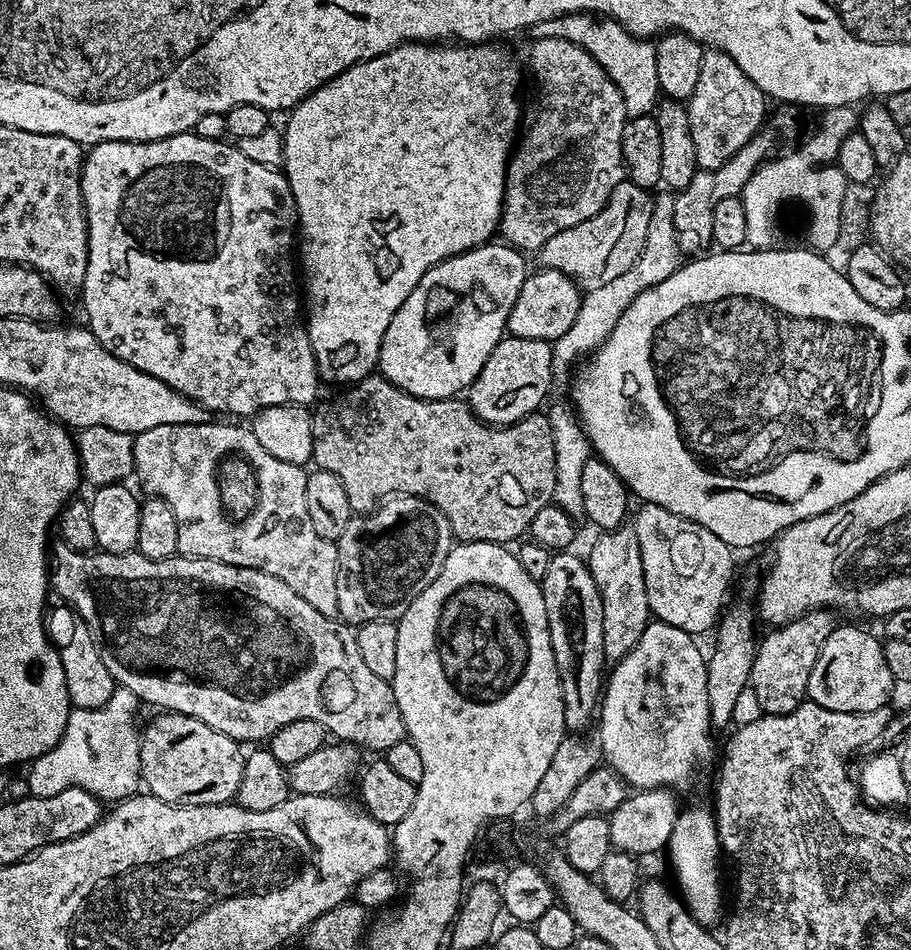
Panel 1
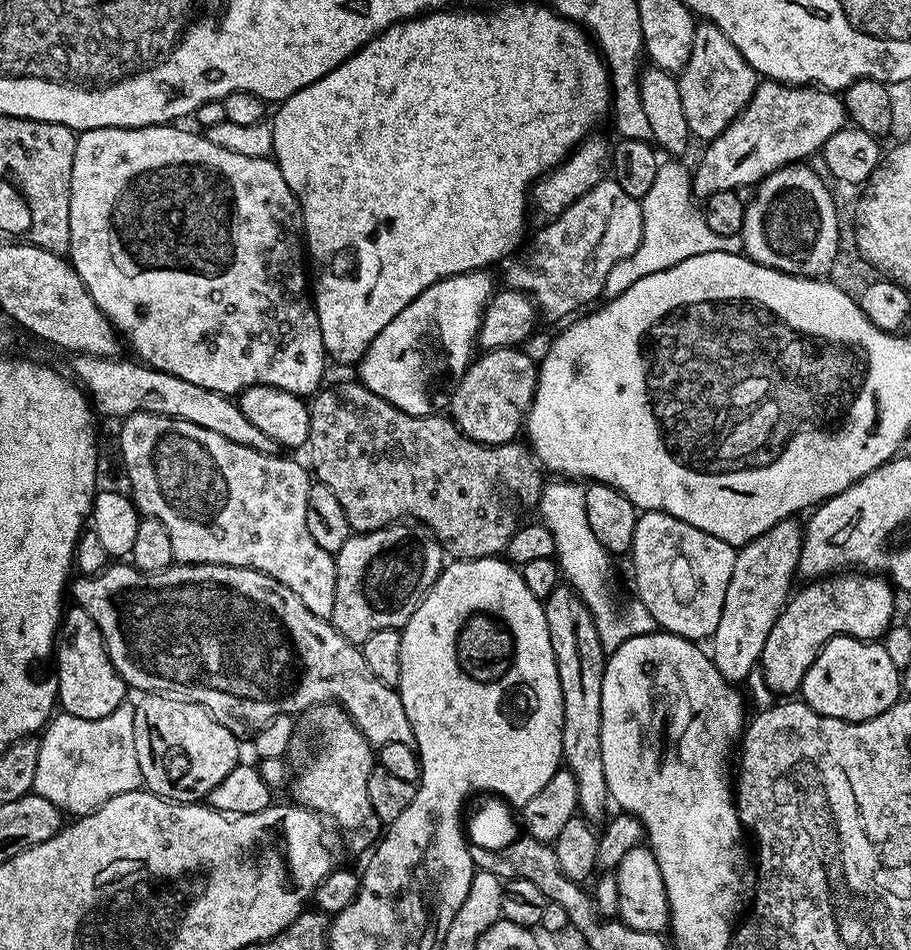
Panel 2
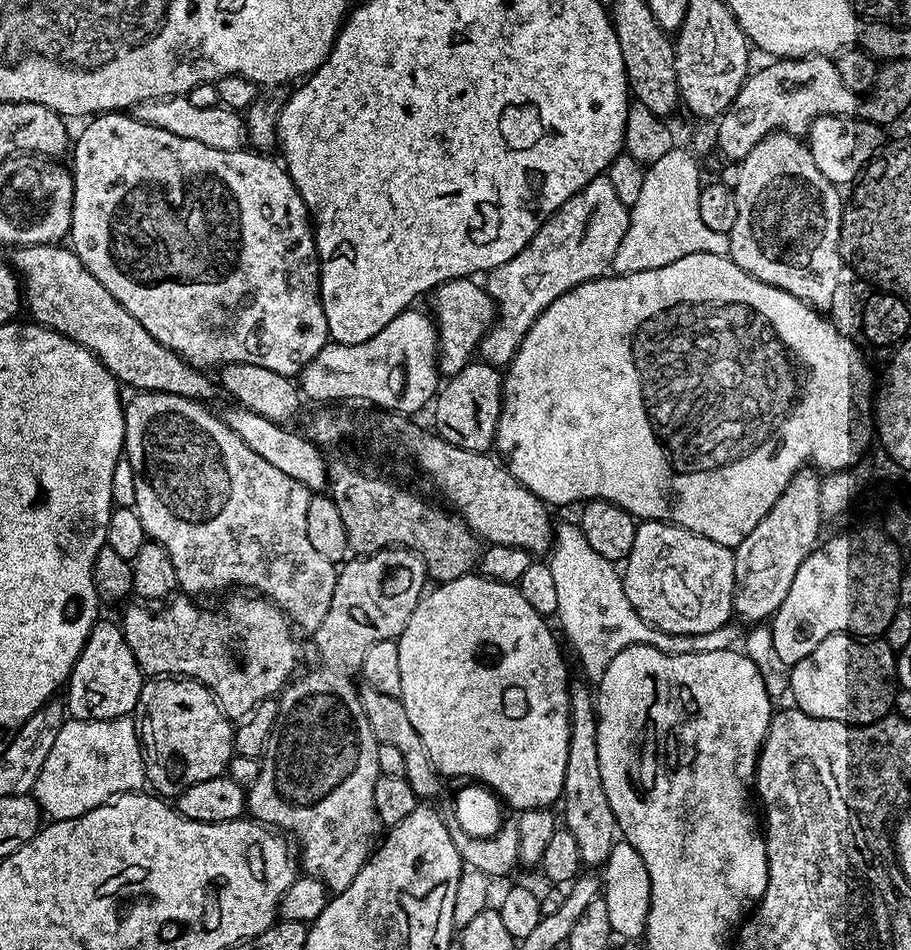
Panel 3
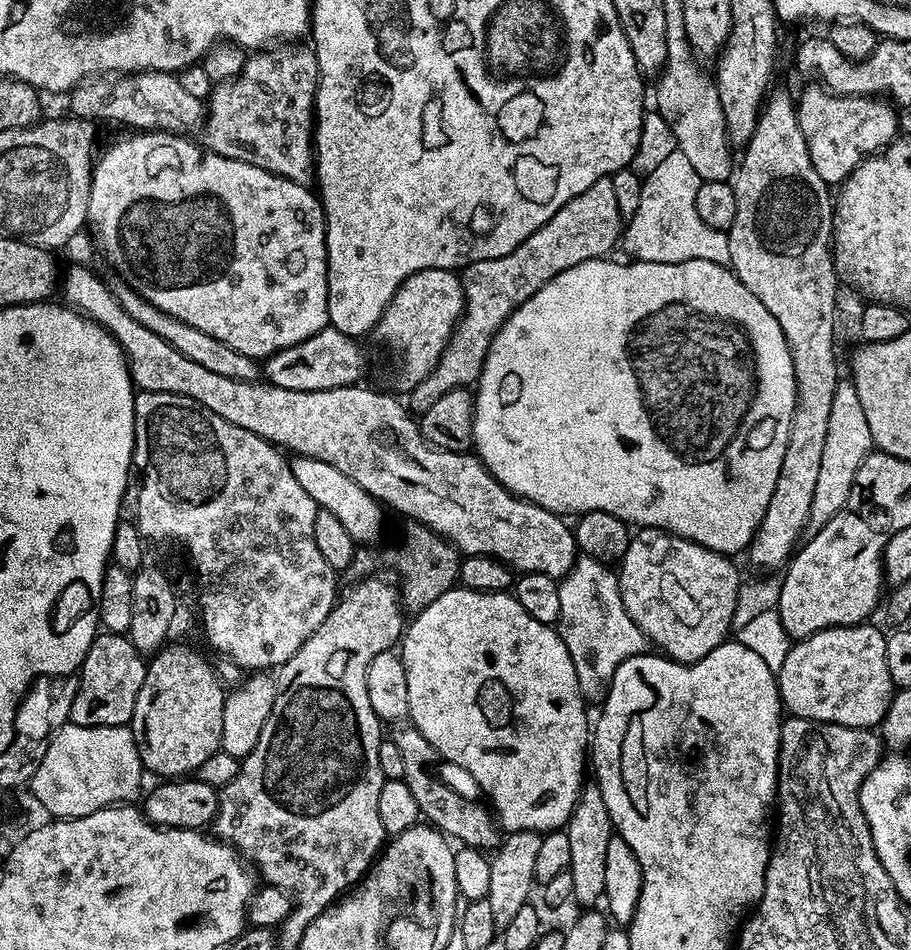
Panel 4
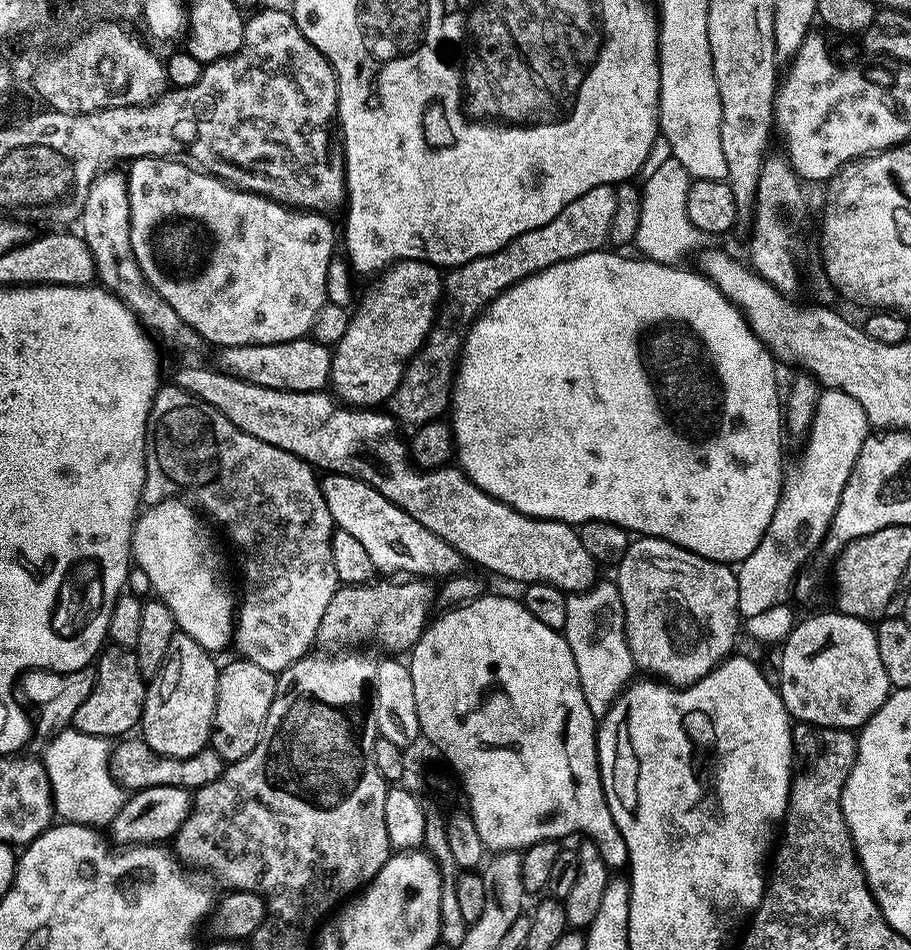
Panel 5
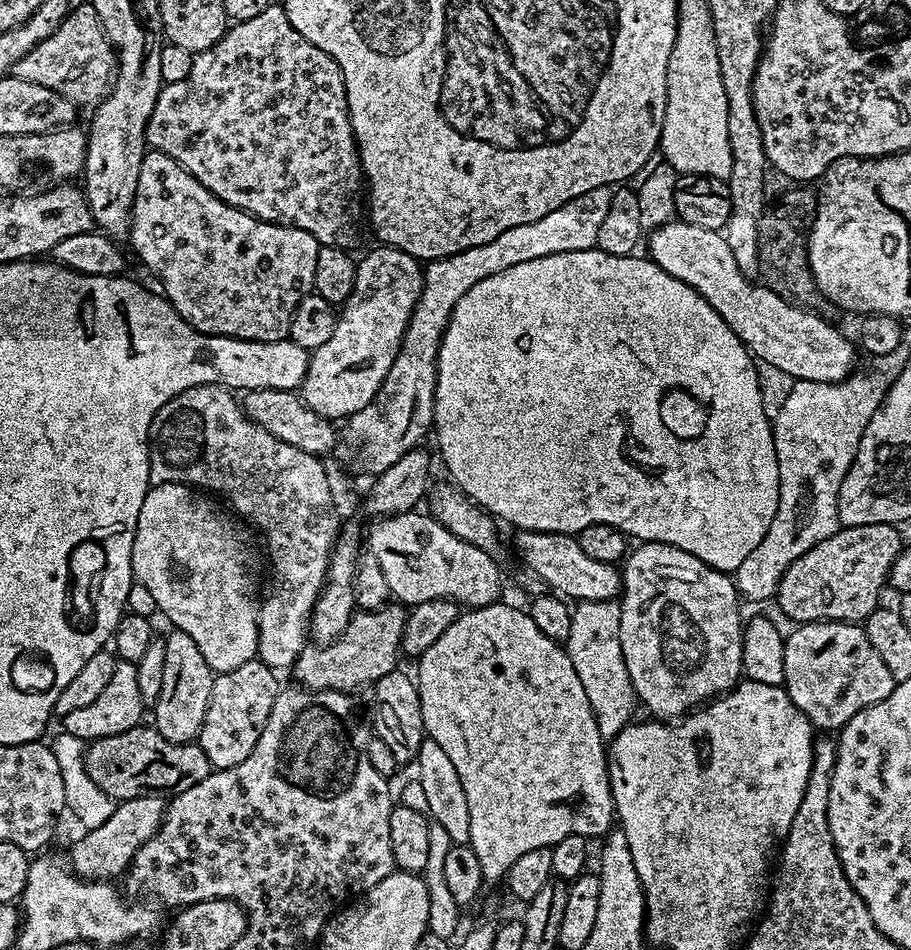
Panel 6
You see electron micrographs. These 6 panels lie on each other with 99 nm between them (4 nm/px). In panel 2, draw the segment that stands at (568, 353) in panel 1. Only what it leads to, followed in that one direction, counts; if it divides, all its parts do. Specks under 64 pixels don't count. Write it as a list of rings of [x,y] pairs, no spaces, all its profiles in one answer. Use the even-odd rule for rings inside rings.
[[[668,158],[663,161],[658,170],[658,175],[654,177],[654,182],[650,185],[650,190],[646,190],[644,199],[640,201],[642,206],[642,242],[638,242],[638,248],[630,258],[622,258],[622,262],[614,262],[610,274],[606,274],[606,286],[604,296],[611,298],[621,296],[638,278],[646,278],[650,274],[658,274],[662,270],[670,270],[670,266],[678,266],[678,262],[686,262],[686,258],[694,258],[698,254],[714,254],[715,252],[739,252],[743,253],[744,239],[739,236],[723,236],[714,234],[710,226],[706,226],[701,205],[697,197],[692,194],[692,172],[676,158]]]

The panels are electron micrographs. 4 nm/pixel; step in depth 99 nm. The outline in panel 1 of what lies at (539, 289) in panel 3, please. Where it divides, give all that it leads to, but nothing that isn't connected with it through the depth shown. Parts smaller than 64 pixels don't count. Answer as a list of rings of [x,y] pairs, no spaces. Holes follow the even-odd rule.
[[[626,178],[614,186],[614,194],[610,194],[606,206],[602,206],[594,218],[586,218],[586,222],[578,222],[578,226],[554,234],[554,238],[539,250],[540,264],[566,274],[584,292],[606,286],[606,282],[618,278],[618,274],[630,270],[630,266],[638,262],[646,246],[646,234],[650,231],[653,203],[649,189]]]

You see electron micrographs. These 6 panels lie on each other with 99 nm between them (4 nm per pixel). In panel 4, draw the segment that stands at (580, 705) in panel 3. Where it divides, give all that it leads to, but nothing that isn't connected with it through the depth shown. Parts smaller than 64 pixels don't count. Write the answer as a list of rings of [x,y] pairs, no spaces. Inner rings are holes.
[[[588,782],[581,787],[580,797],[576,799],[576,808],[570,814],[566,831],[570,838],[570,866],[567,872],[570,878],[574,878],[574,890],[572,900],[580,903],[584,910],[592,910],[596,904],[605,899],[606,890],[606,858],[610,850],[610,838],[614,835],[612,819],[606,810],[606,802],[602,798],[600,785],[595,782]]]

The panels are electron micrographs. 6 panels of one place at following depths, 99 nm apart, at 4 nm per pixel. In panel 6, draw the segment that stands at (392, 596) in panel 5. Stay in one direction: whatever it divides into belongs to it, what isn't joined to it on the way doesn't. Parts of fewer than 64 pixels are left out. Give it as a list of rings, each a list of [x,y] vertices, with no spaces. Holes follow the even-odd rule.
[[[389,602],[382,608],[375,608],[373,612],[357,611],[351,622],[340,631],[338,638],[321,643],[319,646],[305,646],[300,651],[300,657],[293,662],[290,675],[297,685],[313,690],[327,690],[330,692],[355,693],[355,688],[367,689],[375,685],[386,674],[397,671],[396,659],[401,659],[400,643],[402,642],[402,630],[404,629],[405,605],[399,602]]]

